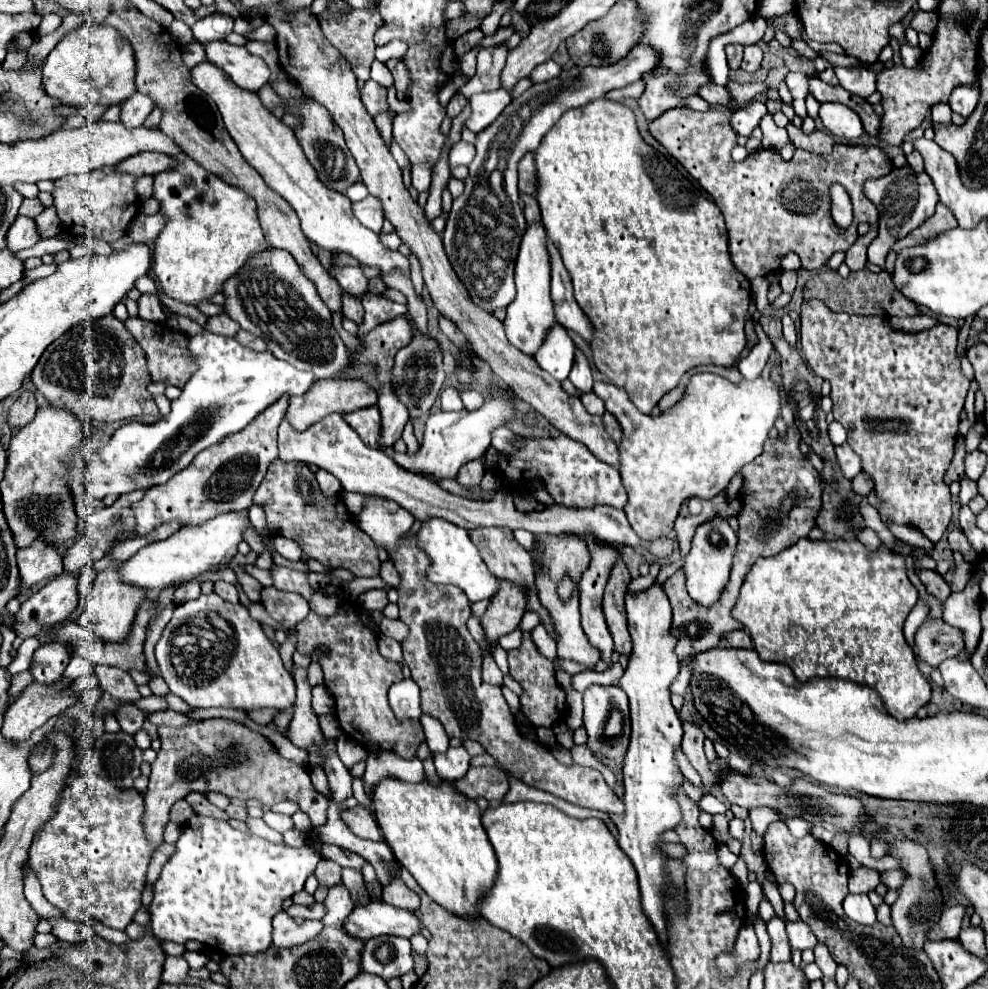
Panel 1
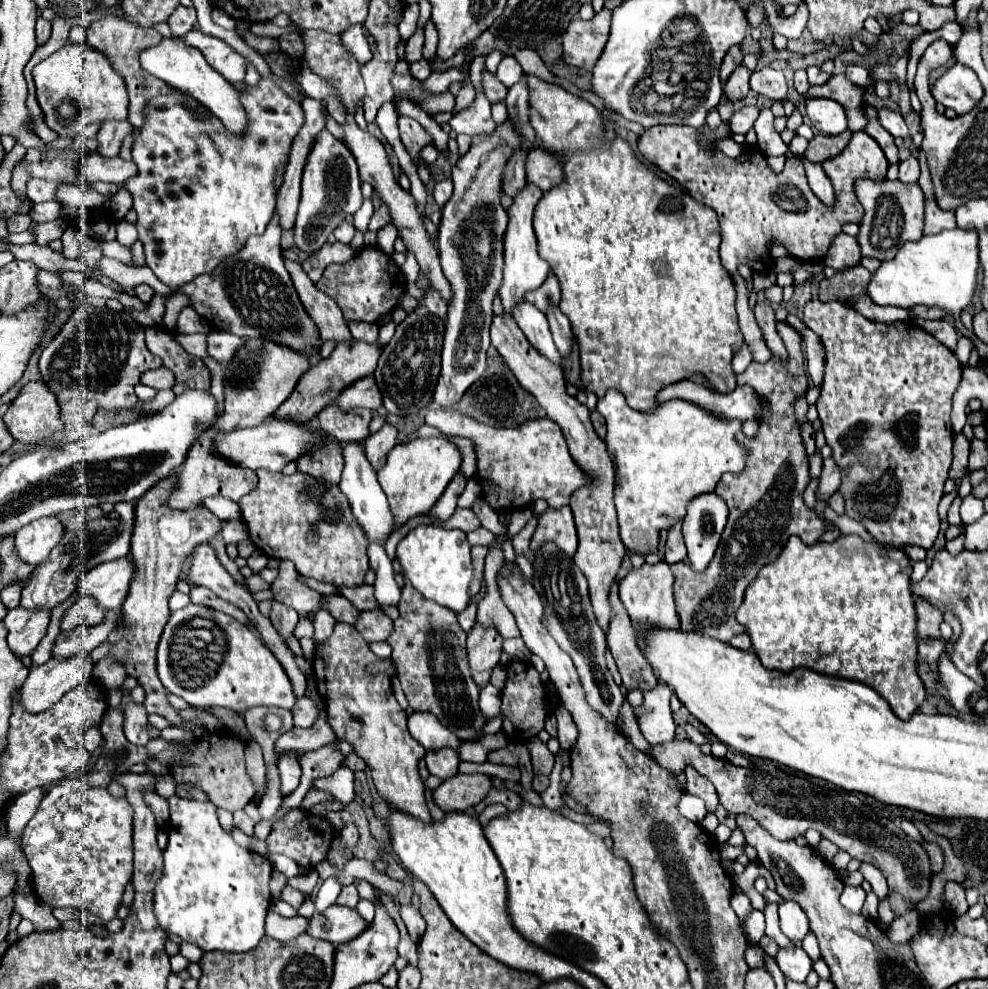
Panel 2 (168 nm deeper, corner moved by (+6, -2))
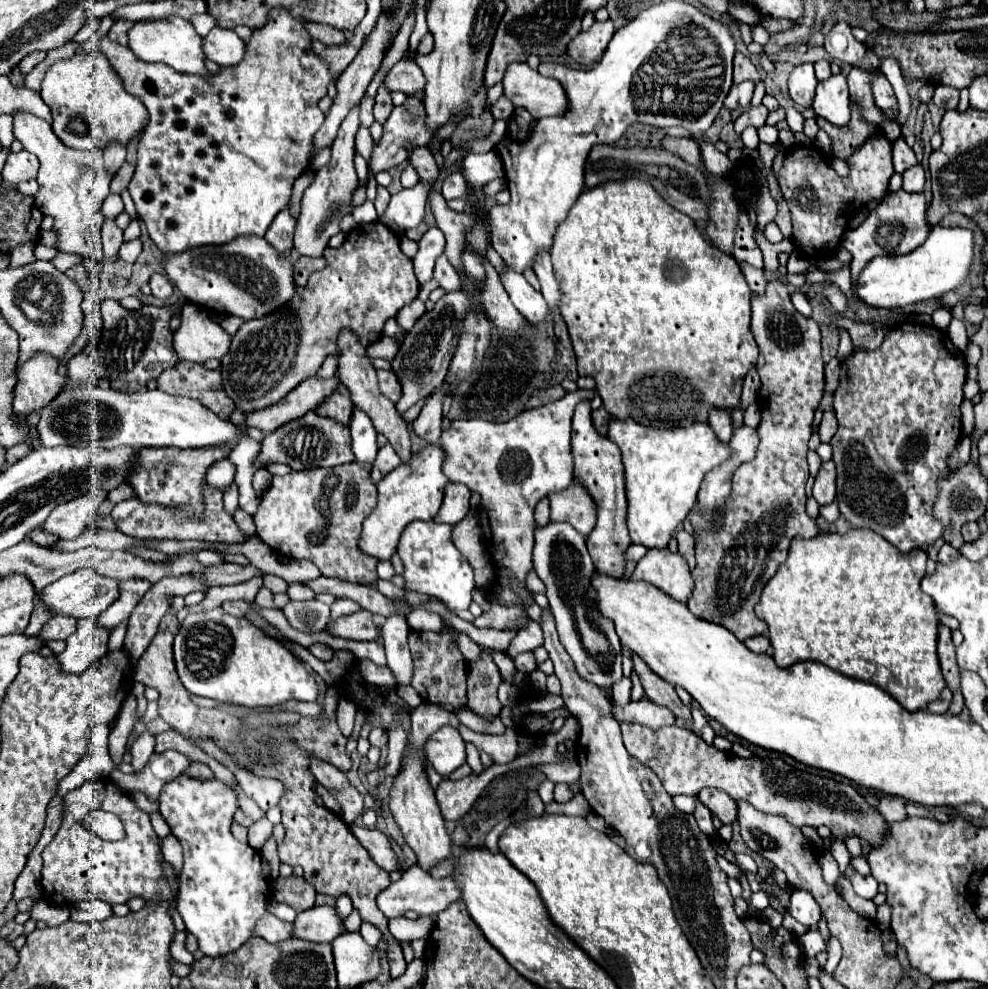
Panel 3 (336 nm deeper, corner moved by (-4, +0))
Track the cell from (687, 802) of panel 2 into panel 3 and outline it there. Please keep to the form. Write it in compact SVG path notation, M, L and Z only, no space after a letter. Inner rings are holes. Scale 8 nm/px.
M674 796L674 806L678 808L678 810L682 810L682 812L690 812L690 814L694 814L694 810L696 810L696 796Z

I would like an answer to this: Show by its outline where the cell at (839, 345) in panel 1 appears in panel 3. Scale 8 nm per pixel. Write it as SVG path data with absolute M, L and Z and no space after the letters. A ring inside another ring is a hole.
M902 322L888 330L884 336L884 342L876 350L854 350L842 366L840 366L840 384L834 392L834 412L838 418L838 432L830 440L830 446L834 448L834 462L838 470L838 506L842 516L856 528L864 526L874 530L876 534L884 536L890 544L894 544L902 552L910 552L914 548L926 550L930 544L934 544L938 538L942 538L942 524L934 518L934 500L938 496L938 482L942 476L948 472L948 456L954 452L956 444L962 438L962 422L960 422L960 404L964 400L964 382L966 382L966 356L962 350L958 350L948 334L944 330L938 330L932 324L922 324L922 322Z

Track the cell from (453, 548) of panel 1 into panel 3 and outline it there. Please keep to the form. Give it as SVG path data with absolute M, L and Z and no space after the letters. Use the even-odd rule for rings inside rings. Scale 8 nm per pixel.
M430 522L408 524L400 536L398 554L404 562L406 588L442 600L450 610L468 610L474 590L474 570L452 542L454 526Z

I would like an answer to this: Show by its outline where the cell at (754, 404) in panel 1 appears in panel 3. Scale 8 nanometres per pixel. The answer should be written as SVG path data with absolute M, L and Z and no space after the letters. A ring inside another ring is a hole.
M612 418L608 428L608 438L618 444L622 452L624 472L626 472L626 498L628 498L628 530L634 544L644 544L646 548L668 548L672 536L676 536L678 526L682 526L690 508L696 502L696 494L704 476L730 460L732 448L728 442L716 440L714 430L708 422L698 422L688 428L646 428L632 418Z

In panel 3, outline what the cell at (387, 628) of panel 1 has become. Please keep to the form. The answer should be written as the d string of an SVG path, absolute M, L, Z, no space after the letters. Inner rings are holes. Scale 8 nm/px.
M358 610L350 616L338 618L332 624L330 634L340 636L340 638L350 638L350 640L378 640L380 638L380 630L374 624L374 616L372 612L366 612L366 610Z

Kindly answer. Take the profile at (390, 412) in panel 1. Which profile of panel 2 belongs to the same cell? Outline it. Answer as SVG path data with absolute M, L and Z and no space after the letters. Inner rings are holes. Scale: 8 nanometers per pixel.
M386 424L380 432L376 432L376 434L366 438L366 442L364 442L366 458L370 460L374 470L380 470L384 466L388 452L396 446L396 434L398 434L396 428Z

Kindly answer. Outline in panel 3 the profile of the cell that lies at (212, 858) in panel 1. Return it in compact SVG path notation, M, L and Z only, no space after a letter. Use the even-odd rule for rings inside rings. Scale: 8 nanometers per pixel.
M182 774L162 788L160 812L184 848L178 914L186 930L196 936L206 956L238 950L254 934L258 918L266 914L272 882L262 874L260 854L230 834L228 816L236 812L234 792L216 778L202 782Z

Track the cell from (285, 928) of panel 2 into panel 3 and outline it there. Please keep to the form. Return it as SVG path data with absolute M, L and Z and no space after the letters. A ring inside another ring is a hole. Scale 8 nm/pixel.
M266 912L258 924L256 924L256 936L262 936L264 940L268 942L284 942L284 940L290 940L294 936L294 924L290 922L282 922L278 920L274 914Z

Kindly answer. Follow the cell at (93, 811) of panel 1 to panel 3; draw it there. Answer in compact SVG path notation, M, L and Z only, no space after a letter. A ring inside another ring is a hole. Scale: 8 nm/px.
M90 780L80 784L76 790L64 796L62 824L54 840L42 852L44 898L58 906L88 898L100 898L110 906L126 904L132 896L140 896L144 900L166 900L170 892L162 876L158 852L160 838L156 836L148 814L142 812L126 792L118 790L110 780ZM92 810L106 810L116 814L124 824L126 838L118 842L104 842L100 836L90 832L82 820Z

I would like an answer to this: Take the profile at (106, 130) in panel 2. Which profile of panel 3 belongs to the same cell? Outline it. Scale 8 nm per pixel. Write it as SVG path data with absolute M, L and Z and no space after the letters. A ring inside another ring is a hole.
M110 142L104 150L104 164L106 164L106 170L110 174L116 174L116 170L124 164L126 160L126 146L124 144L118 144L118 142Z

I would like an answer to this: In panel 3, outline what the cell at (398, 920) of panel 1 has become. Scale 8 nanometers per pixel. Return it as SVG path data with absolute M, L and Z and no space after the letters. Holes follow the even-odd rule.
M314 906L300 912L294 926L294 936L308 942L332 942L336 936L346 932L344 920L332 906Z

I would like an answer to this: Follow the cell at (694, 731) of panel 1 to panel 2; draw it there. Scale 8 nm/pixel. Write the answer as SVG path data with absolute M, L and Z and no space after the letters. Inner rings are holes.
M686 770L686 792L694 794L694 796L700 796L704 800L708 812L716 810L718 796L716 796L714 786L708 780L700 778L700 774L696 774L694 770Z

